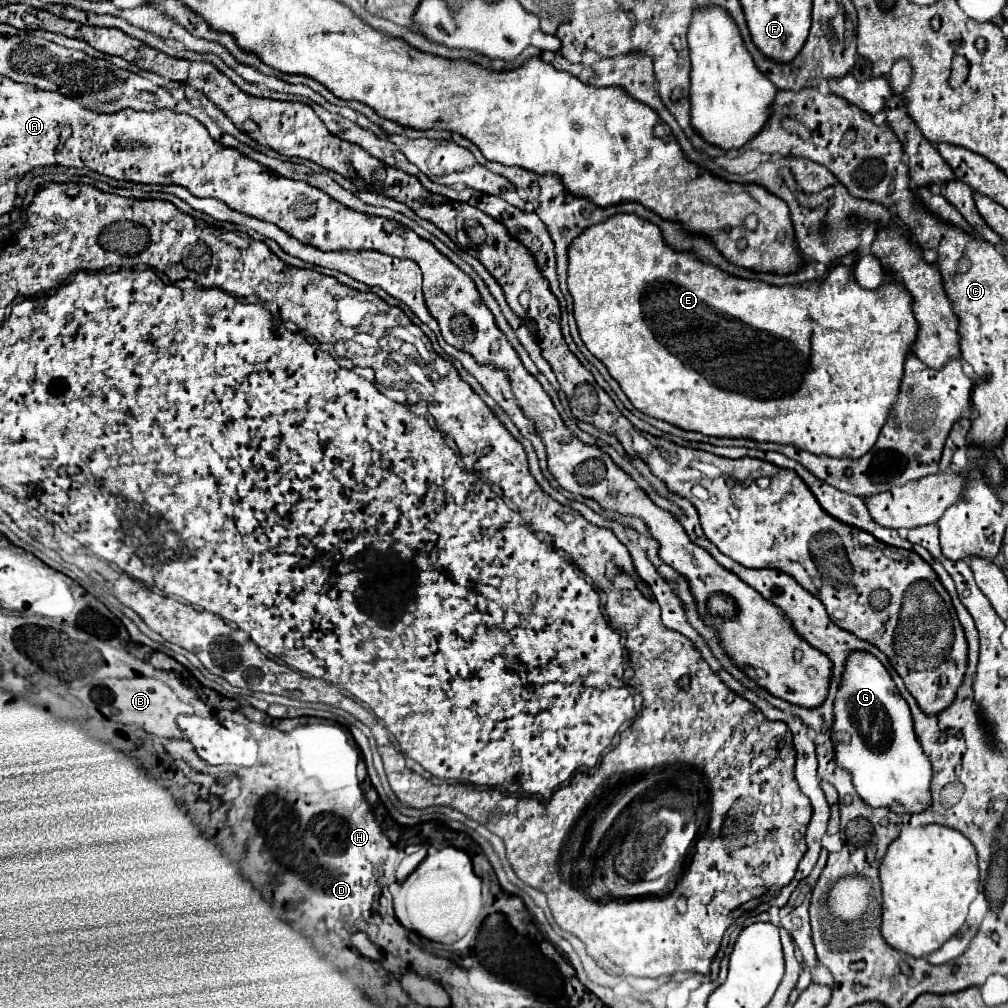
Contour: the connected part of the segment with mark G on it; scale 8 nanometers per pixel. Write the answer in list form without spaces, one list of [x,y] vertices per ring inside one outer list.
[[[854,652],[848,656],[842,686],[836,696],[832,738],[838,766],[850,770],[858,796],[870,808],[918,814],[932,804],[932,762],[916,738],[908,702],[900,696],[882,662],[868,652]]]

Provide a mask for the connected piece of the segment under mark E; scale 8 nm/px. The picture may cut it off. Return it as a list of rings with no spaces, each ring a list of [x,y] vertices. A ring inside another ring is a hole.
[[[614,214],[610,216],[606,222],[602,224],[594,224],[590,228],[586,228],[578,238],[572,240],[570,248],[568,248],[568,292],[574,300],[574,318],[576,318],[576,324],[578,324],[578,330],[580,330],[580,338],[582,342],[586,344],[586,348],[608,368],[610,376],[620,384],[620,388],[624,390],[624,394],[630,398],[630,402],[634,404],[634,408],[638,408],[640,412],[648,414],[648,416],[654,416],[654,418],[660,418],[668,424],[674,424],[682,430],[692,430],[692,432],[702,432],[706,436],[726,436],[726,438],[750,438],[750,440],[758,440],[758,442],[776,442],[776,444],[794,444],[798,446],[800,450],[806,450],[806,452],[812,452],[812,454],[830,454],[830,456],[836,456],[836,458],[842,458],[842,456],[848,456],[848,458],[860,458],[864,456],[876,442],[886,418],[888,418],[888,410],[890,406],[896,402],[896,396],[898,396],[898,390],[900,390],[900,378],[902,378],[902,370],[904,370],[904,360],[906,356],[910,354],[910,342],[914,340],[914,330],[916,330],[916,322],[914,322],[914,314],[910,314],[910,298],[906,298],[906,290],[890,290],[890,286],[886,286],[886,282],[878,288],[878,290],[864,290],[856,284],[854,276],[852,276],[852,266],[836,266],[830,270],[830,274],[826,276],[826,280],[820,280],[820,282],[810,282],[810,284],[802,284],[802,286],[768,286],[764,282],[754,282],[754,280],[740,280],[740,278],[730,278],[726,272],[722,272],[720,268],[716,266],[708,266],[708,264],[702,264],[698,262],[692,254],[688,252],[674,252],[672,248],[668,248],[664,242],[662,242],[662,232],[656,224],[644,220],[644,218],[638,218],[634,214]]]

